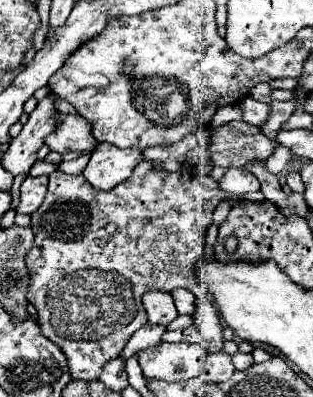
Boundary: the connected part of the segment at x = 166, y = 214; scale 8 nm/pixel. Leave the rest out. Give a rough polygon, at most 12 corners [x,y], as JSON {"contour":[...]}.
{"contour":[[145,159],[111,191],[49,175],[27,299],[73,379],[147,323],[149,289],[193,291],[211,215],[243,199]]}

